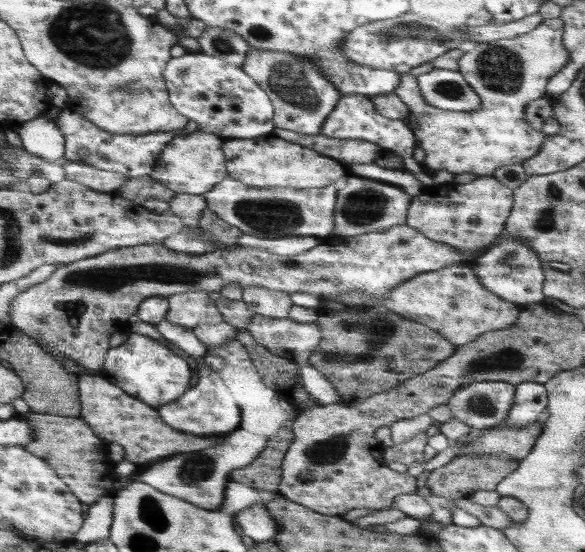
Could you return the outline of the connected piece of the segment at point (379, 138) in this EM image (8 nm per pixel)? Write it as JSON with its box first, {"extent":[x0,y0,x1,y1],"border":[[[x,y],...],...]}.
{"extent":[319,94,431,183],"border":[[[351,94],[342,96],[335,109],[331,111],[329,116],[325,118],[325,122],[321,125],[319,134],[327,137],[337,138],[339,140],[364,140],[370,143],[375,143],[381,147],[383,151],[393,152],[401,157],[404,170],[416,176],[416,179],[421,179],[423,183],[431,183],[431,177],[426,175],[421,169],[421,163],[413,159],[413,151],[416,145],[413,132],[403,120],[389,119],[375,110],[375,104],[371,102],[371,97],[365,94]]]}

